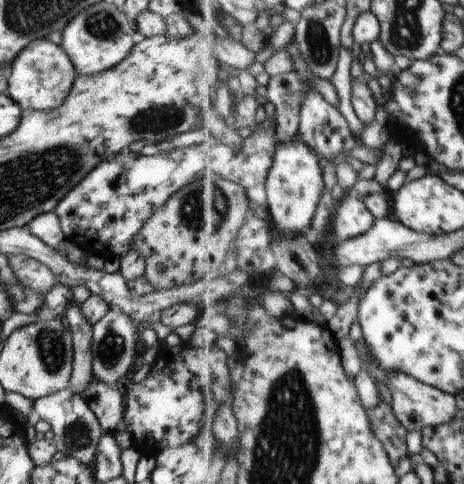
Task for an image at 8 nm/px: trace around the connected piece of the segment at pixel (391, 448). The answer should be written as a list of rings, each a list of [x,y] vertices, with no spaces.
[[[382,399],[376,408],[369,410],[369,415],[376,436],[380,437],[380,442],[388,449],[388,456],[391,456],[392,462],[398,468],[400,462],[410,456],[408,428],[396,416],[393,404],[388,404],[386,400]]]

